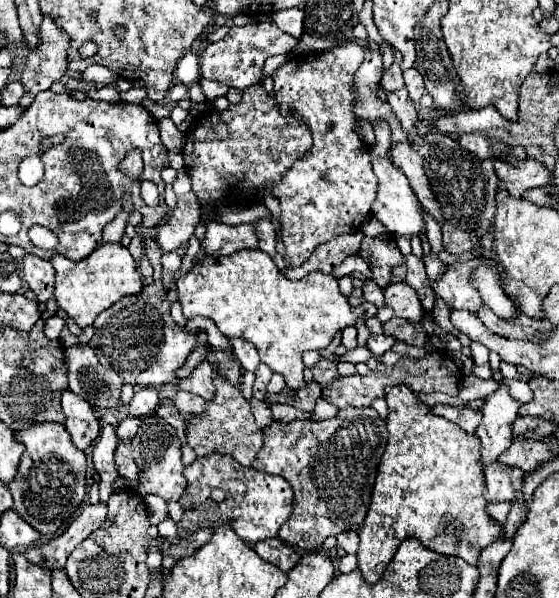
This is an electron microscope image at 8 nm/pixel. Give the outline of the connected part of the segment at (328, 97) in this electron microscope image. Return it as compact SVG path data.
M345 43L329 53L313 53L305 57L297 57L287 61L279 67L273 75L275 81L275 101L281 113L287 117L295 117L297 121L305 123L313 137L313 147L301 157L289 171L283 175L281 181L273 185L273 195L281 203L281 239L285 243L283 259L289 267L299 267L309 255L321 245L339 235L351 235L361 229L361 225L371 217L371 205L377 195L377 177L371 167L369 147L359 139L355 133L355 115L353 115L353 75L359 69L361 61L365 59L367 47L357 47L355 43Z

